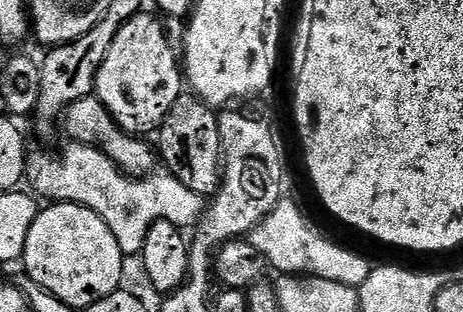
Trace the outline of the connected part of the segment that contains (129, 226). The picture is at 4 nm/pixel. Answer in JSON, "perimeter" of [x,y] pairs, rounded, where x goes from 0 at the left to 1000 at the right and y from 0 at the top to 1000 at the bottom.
{"perimeter":[[[149,455],[143,465],[132,494],[84,474],[65,478],[56,497],[56,554],[63,583],[69,583],[73,603],[104,644],[177,657],[197,670],[207,692],[222,699],[225,718],[248,750],[261,811],[274,827],[302,824],[309,788],[317,776],[317,737],[326,737],[335,712],[359,705],[387,734],[408,737],[423,724],[443,689],[445,631],[421,622],[421,609],[404,609],[404,596],[395,596],[387,571],[363,558],[350,558],[350,564],[324,558],[302,571],[276,564],[212,474],[164,455]]]}

